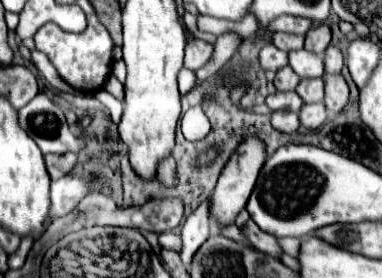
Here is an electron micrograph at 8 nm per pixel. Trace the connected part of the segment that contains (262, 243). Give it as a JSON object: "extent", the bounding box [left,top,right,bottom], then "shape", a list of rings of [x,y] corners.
{"extent":[243,220,283,258],"shape":[[[249,220],[249,222],[245,224],[243,232],[245,232],[247,240],[249,240],[249,242],[251,242],[251,244],[253,244],[257,250],[261,250],[263,254],[269,254],[269,256],[281,258],[283,248],[279,246],[277,238],[273,238],[273,236],[269,236],[269,234],[261,232],[261,230],[259,230],[259,226],[257,226],[253,220]]]}

